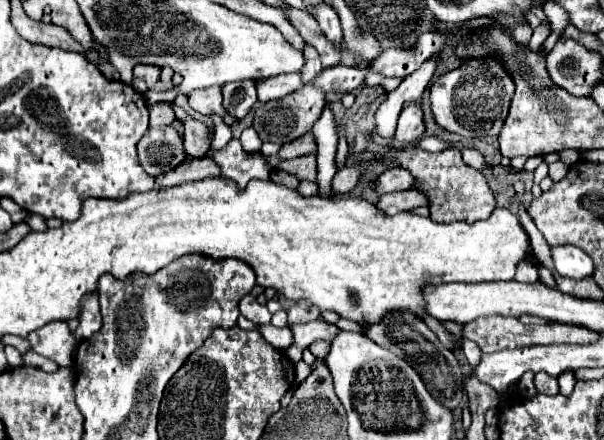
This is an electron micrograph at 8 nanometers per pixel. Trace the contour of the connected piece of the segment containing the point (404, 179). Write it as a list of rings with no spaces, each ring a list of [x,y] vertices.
[[[394,166],[394,168],[388,168],[384,170],[378,180],[376,180],[376,192],[378,194],[386,194],[386,192],[398,192],[398,190],[408,190],[416,184],[414,176],[406,170],[406,168],[400,168],[400,166]]]

